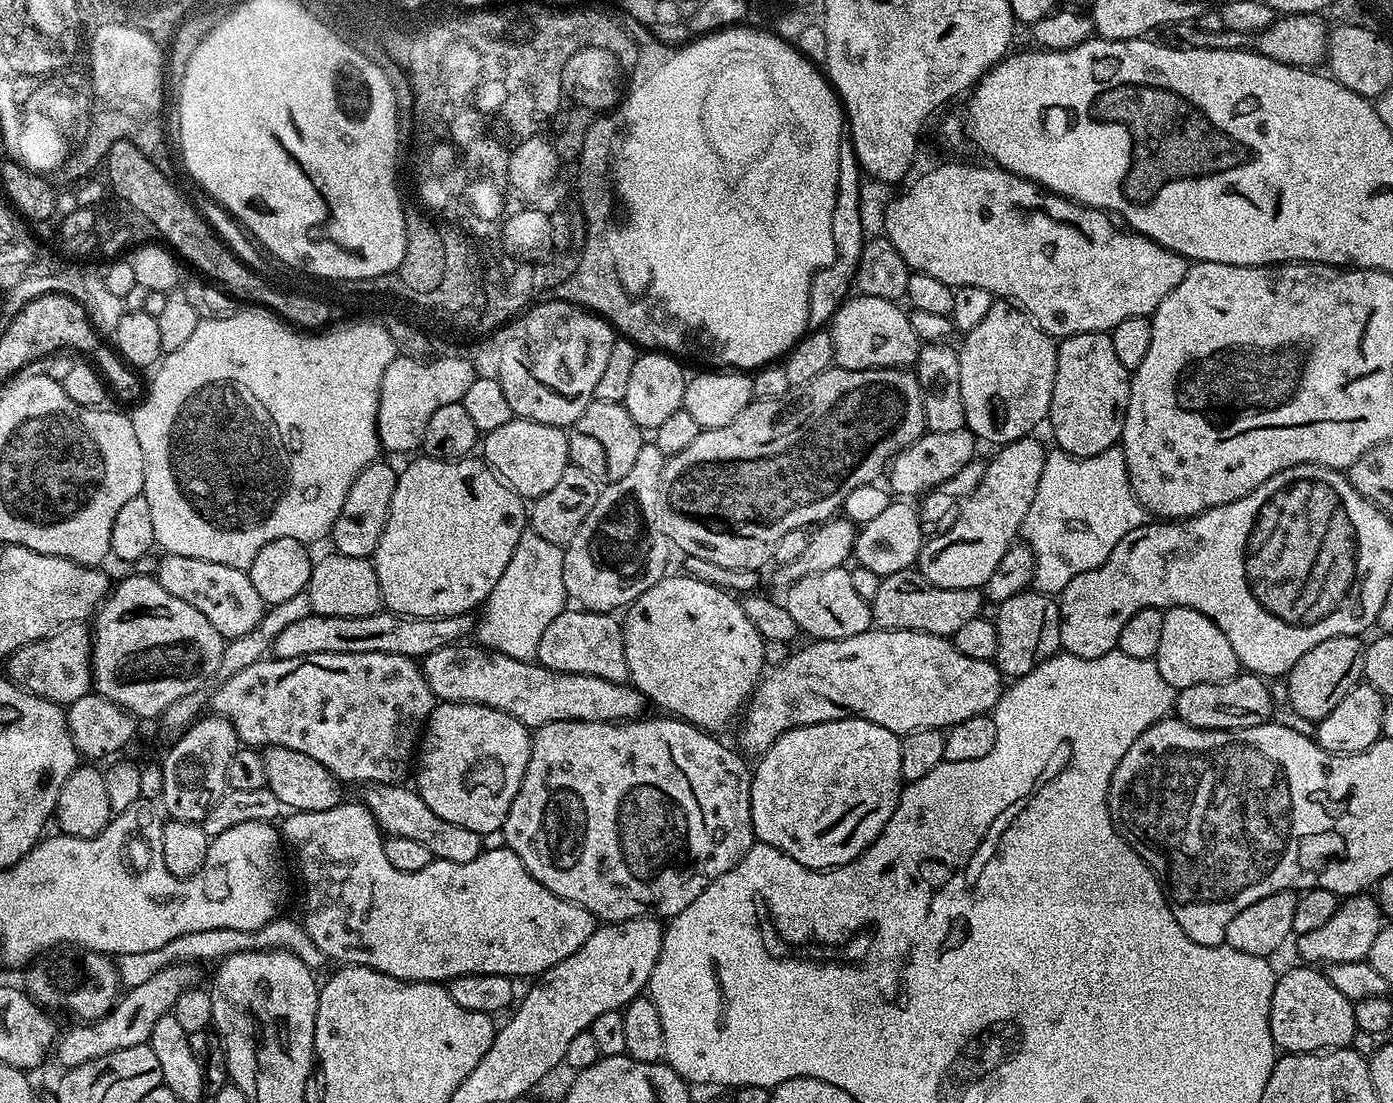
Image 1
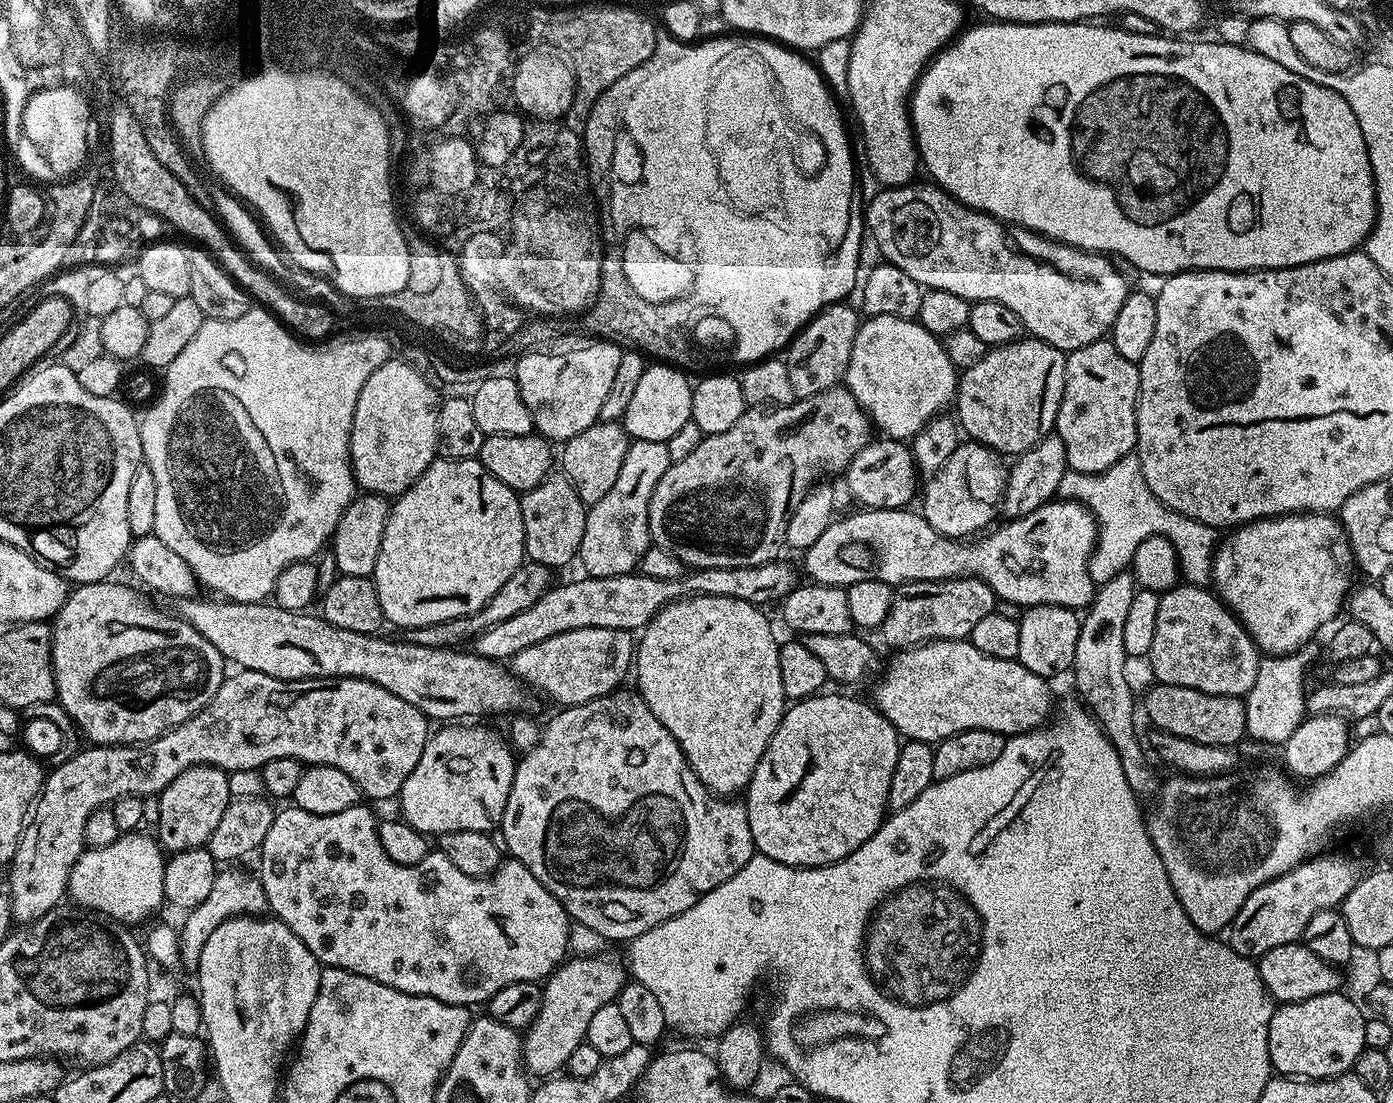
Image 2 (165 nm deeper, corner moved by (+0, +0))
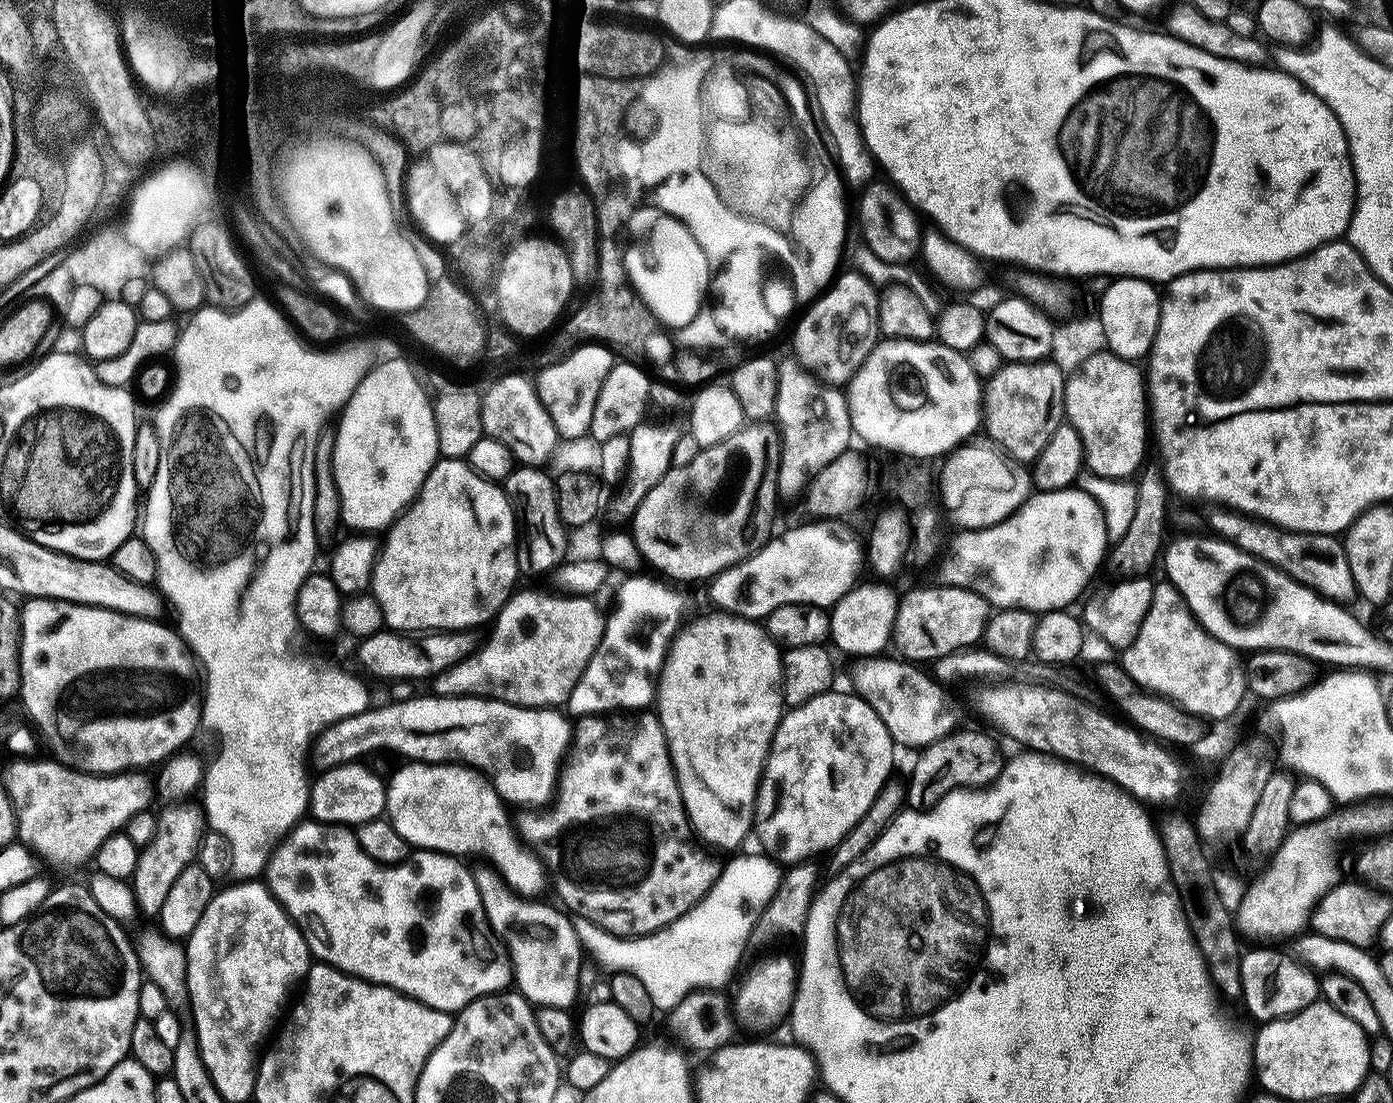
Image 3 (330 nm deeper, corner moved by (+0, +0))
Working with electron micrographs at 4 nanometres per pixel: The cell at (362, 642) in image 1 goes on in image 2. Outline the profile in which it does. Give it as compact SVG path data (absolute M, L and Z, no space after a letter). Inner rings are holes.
M522 563L518 566L518 570L514 570L514 574L510 574L510 578L506 578L505 584L498 589L498 594L494 594L494 598L490 598L490 602L482 606L482 610L462 618L450 618L450 622L407 629L407 639L413 644L427 648L456 648L463 645L460 644L463 640L471 642L478 634L490 630L490 626L498 626L498 622L506 622L506 618L514 618L514 614L522 614L522 610L534 606L534 602L538 602L538 598L542 598L549 588L553 587L552 576L554 576L553 569L544 564Z

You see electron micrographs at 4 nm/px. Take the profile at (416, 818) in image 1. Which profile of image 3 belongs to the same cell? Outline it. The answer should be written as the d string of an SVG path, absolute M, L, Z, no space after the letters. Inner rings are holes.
M473 867L471 874L478 886L486 918L512 957L515 987L533 1006L571 1009L580 992L582 957L580 939L571 919L559 907L551 908L548 904L539 904L539 899L521 896L494 867L485 867Z

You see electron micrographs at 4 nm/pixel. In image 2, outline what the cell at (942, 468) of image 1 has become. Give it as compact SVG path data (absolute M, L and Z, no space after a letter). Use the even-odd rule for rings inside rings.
M873 438L856 457L850 461L846 469L848 476L848 492L857 500L857 505L865 509L874 508L908 508L912 495L917 495L918 469L912 449L903 440Z

